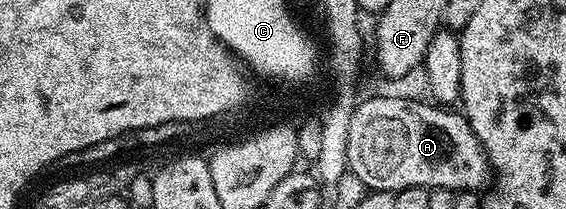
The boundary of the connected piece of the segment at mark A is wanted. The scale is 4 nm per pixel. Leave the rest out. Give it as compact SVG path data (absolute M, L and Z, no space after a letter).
M371 97L368 101L360 100L352 111L352 119L349 122L347 168L350 173L357 175L361 183L369 191L385 191L386 193L399 193L405 187L421 187L422 189L454 189L456 191L479 191L488 184L492 176L491 164L487 162L485 151L469 127L466 117L462 112L452 111L447 107L440 107L435 103L428 103L426 100L414 101L411 97Z

